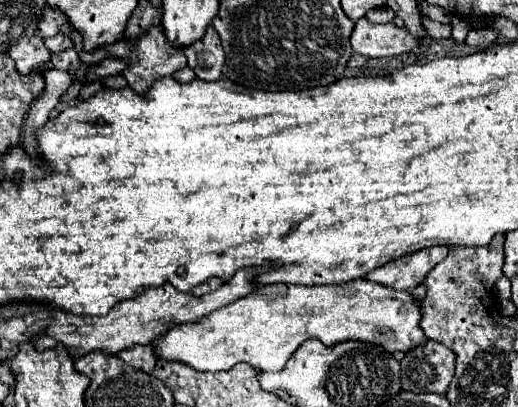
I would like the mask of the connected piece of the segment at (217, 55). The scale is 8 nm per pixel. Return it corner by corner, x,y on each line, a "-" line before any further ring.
208,27
200,41
190,43
182,51
188,59
188,67
194,69
198,79
202,79
202,81
220,79
222,65
224,65
224,51
222,51
220,37
214,27

